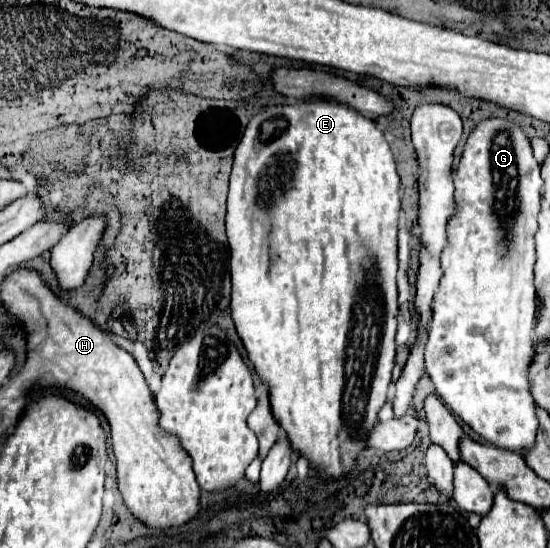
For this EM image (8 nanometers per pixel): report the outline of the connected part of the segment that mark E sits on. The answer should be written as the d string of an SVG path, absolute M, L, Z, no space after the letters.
M318 101L314 103L290 103L276 105L250 119L244 137L236 149L230 193L228 193L228 215L226 233L230 245L230 273L232 273L232 319L236 331L248 351L256 375L270 387L270 405L276 423L288 435L292 451L316 467L324 481L336 481L346 477L358 455L366 451L368 435L378 423L378 411L386 403L386 389L392 381L392 367L396 357L396 315L398 315L398 219L400 219L400 177L396 173L396 161L384 133L368 117L362 117L354 109L346 109L336 103Z

